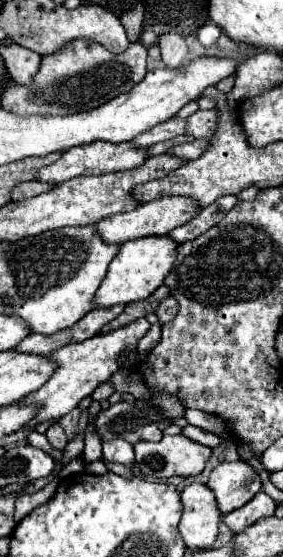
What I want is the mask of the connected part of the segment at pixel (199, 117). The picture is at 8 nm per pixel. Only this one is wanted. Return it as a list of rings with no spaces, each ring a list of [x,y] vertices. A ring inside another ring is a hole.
[[[197,110],[185,120],[185,134],[193,138],[209,138],[217,124],[217,110]]]

